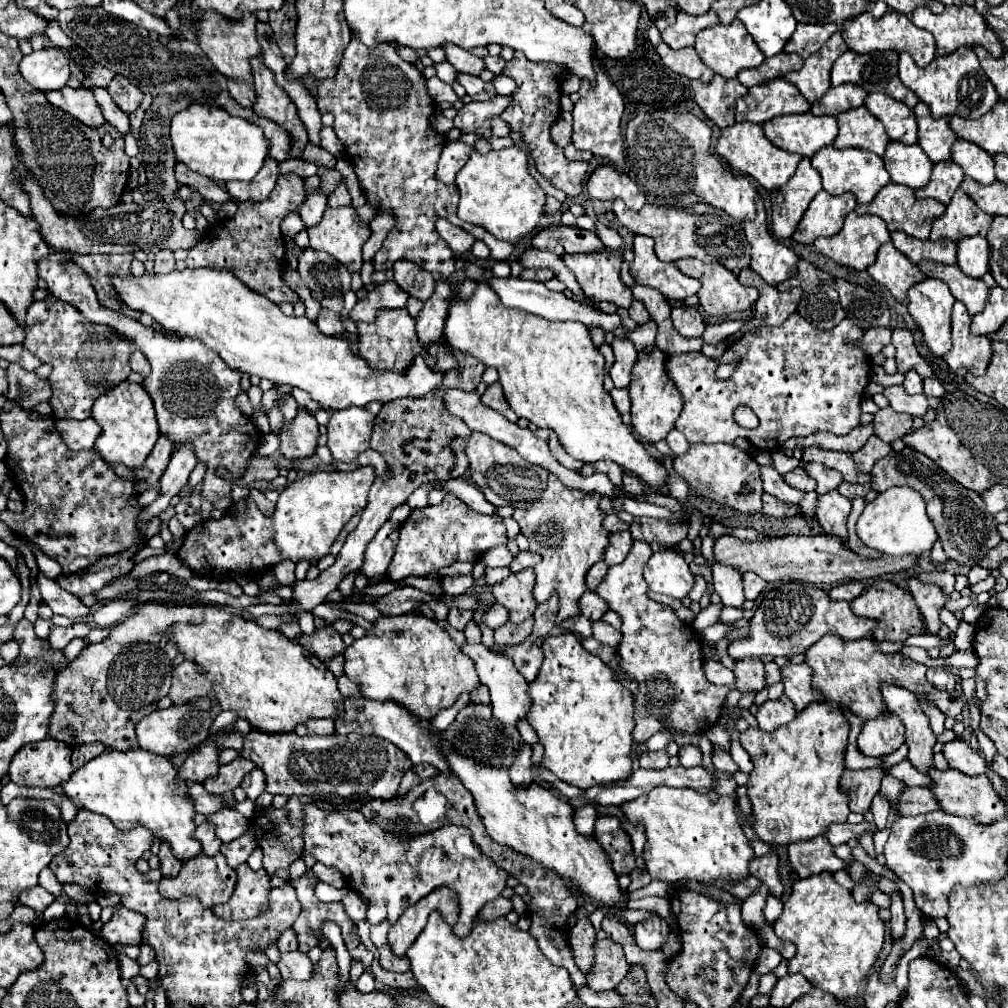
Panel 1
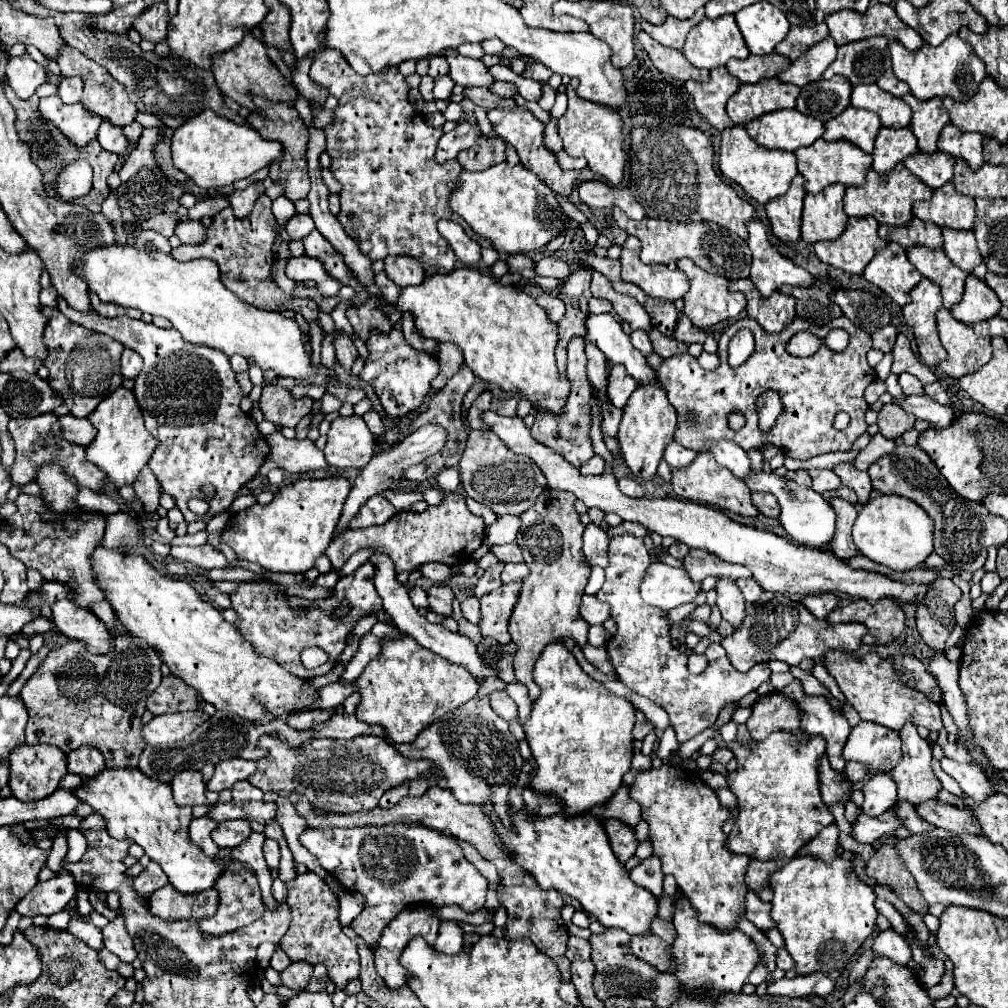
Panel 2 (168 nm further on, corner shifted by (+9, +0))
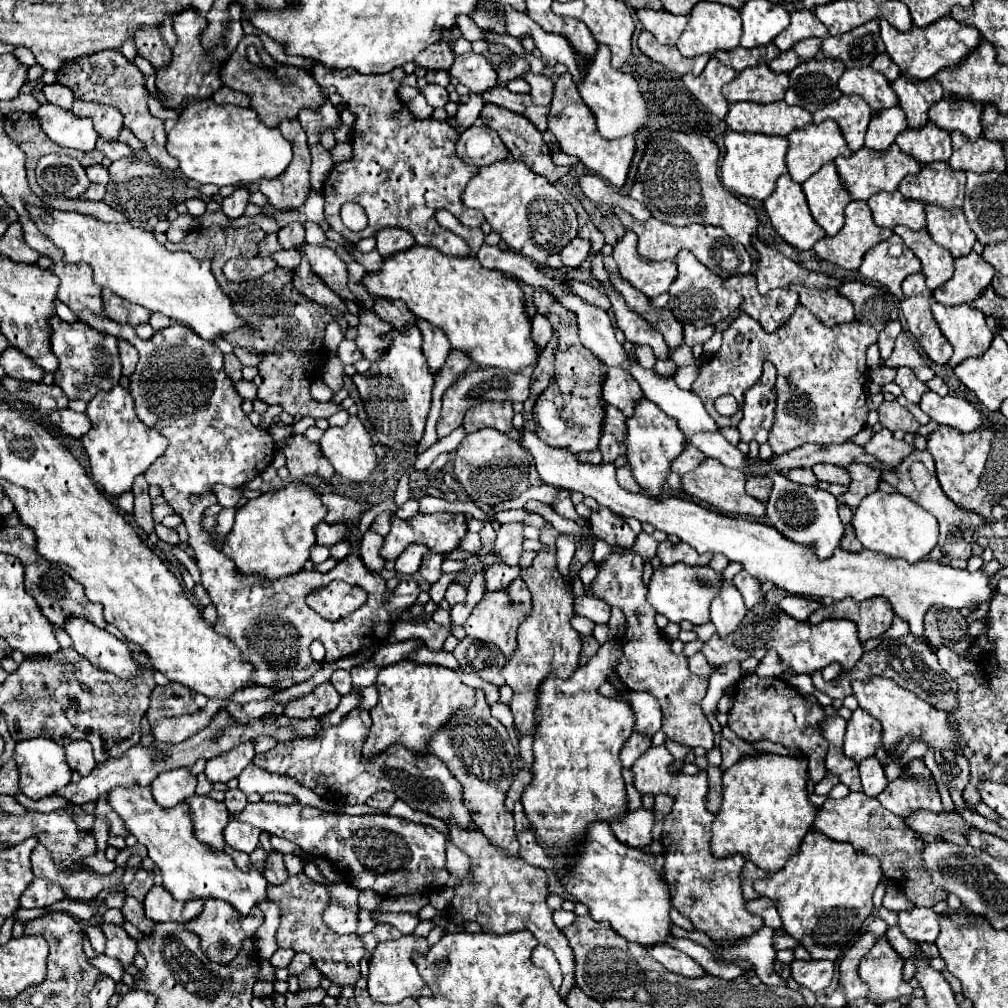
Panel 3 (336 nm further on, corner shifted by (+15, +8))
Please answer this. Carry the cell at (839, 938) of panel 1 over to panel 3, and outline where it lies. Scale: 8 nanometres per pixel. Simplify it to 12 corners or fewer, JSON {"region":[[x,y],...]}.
{"region":[[810,830],[754,888],[812,958],[874,912],[880,862]]}

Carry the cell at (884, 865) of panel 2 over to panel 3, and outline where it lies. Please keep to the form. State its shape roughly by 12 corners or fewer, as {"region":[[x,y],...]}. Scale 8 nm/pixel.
{"region":[[864,792],[826,798],[816,830],[876,856],[912,904],[948,898],[926,842]]}

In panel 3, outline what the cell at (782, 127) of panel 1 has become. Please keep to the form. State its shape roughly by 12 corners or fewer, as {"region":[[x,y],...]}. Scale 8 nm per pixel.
{"region":[[736,102],[734,132],[788,136],[812,114],[786,102]]}

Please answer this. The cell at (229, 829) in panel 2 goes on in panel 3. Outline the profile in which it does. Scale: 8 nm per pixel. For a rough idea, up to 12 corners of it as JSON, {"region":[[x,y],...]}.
{"region":[[230,820],[226,842],[246,854],[256,850],[258,828]]}

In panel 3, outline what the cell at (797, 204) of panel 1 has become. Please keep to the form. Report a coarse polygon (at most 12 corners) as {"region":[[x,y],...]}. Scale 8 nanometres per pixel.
{"region":[[778,178],[764,206],[774,230],[798,250],[826,236],[802,186]]}

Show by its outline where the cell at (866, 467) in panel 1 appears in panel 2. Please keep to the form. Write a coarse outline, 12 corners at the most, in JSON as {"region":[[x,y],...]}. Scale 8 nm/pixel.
{"region":[[878,432],[860,450],[854,466],[868,470],[874,460],[892,452],[894,442]]}

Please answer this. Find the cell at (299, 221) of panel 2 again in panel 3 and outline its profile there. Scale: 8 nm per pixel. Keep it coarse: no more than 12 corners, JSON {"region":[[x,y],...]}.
{"region":[[292,222],[278,232],[284,250],[304,244],[304,226]]}

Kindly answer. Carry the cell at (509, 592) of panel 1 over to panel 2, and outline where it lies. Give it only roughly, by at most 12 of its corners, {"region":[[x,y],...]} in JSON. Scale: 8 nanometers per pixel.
{"region":[[510,582],[480,598],[482,636],[510,642],[508,620],[520,592]]}

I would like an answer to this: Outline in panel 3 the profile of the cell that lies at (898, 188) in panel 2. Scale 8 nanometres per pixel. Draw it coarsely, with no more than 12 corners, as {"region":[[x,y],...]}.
{"region":[[898,144],[864,146],[834,164],[852,200],[894,192],[920,170]]}

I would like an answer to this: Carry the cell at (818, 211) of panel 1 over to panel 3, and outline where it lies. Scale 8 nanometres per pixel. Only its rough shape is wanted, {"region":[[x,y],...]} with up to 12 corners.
{"region":[[836,164],[802,184],[814,220],[828,236],[844,226],[850,194]]}

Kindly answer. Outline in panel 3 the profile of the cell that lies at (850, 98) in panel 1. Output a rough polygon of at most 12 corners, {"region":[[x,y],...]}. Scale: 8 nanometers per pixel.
{"region":[[802,62],[788,74],[786,102],[808,112],[842,96],[846,66]]}

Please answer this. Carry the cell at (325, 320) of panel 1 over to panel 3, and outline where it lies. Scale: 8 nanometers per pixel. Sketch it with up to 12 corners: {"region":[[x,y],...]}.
{"region":[[344,338],[338,348],[338,358],[344,364],[362,360],[354,340]]}

